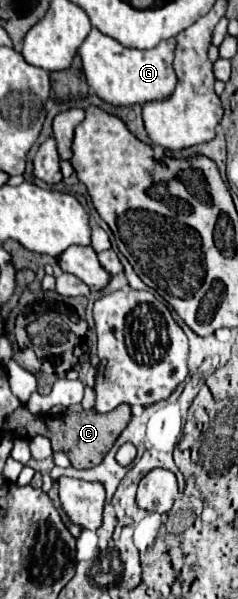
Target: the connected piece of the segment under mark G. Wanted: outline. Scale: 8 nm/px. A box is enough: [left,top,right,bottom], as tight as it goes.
[78,28,178,106]

